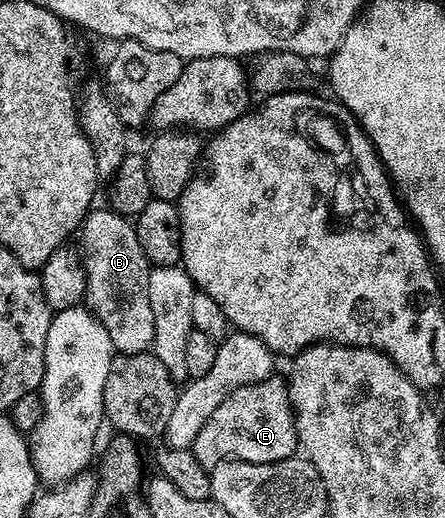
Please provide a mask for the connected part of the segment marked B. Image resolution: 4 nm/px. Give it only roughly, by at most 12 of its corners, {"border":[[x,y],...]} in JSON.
{"border":[[109,207],[79,228],[86,308],[116,352],[153,339],[150,256]]}

